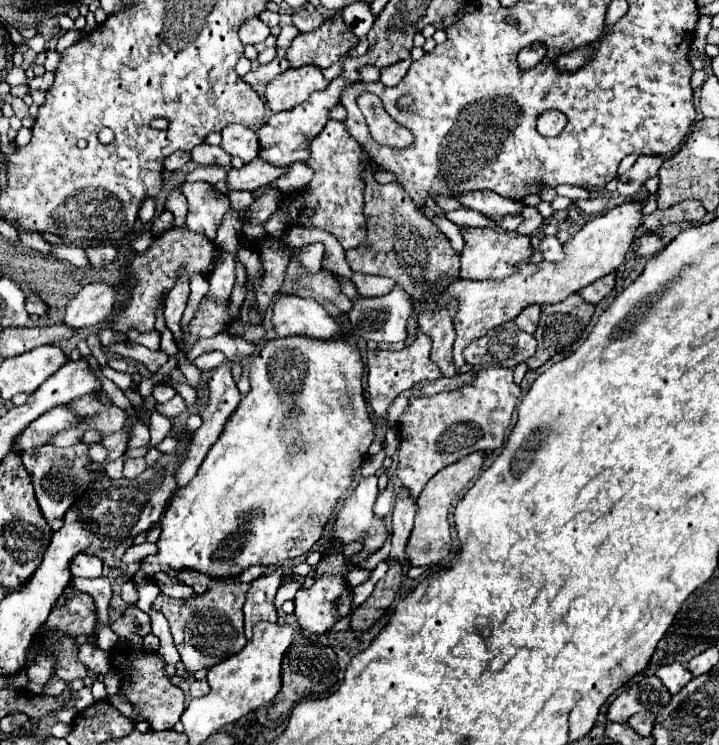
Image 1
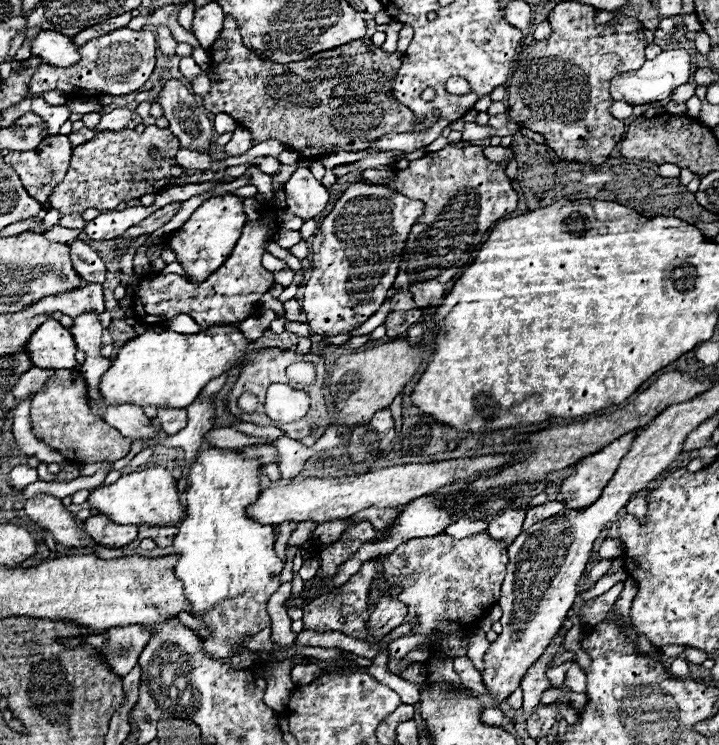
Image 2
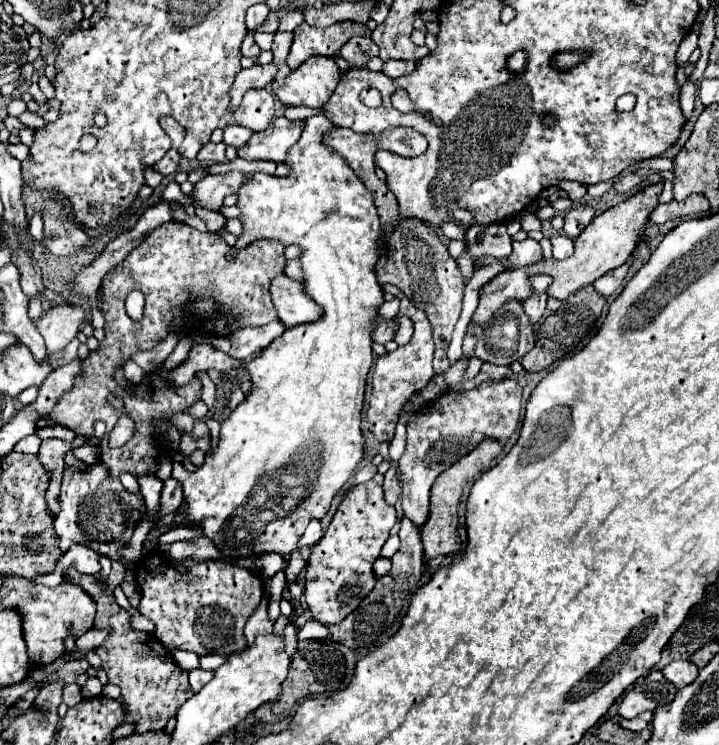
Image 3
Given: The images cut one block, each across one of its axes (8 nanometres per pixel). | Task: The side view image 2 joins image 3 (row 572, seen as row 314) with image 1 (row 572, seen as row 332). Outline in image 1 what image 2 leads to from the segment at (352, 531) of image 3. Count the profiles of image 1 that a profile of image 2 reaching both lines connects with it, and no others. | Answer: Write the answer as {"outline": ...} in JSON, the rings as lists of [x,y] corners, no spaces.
{"outline":[[[332,550],[314,568],[314,584],[306,590],[300,590],[294,598],[294,604],[296,604],[294,616],[302,630],[306,630],[310,634],[324,634],[340,618],[344,618],[350,612],[352,590],[344,584],[344,574],[346,574],[346,560],[342,558],[342,550]]]}

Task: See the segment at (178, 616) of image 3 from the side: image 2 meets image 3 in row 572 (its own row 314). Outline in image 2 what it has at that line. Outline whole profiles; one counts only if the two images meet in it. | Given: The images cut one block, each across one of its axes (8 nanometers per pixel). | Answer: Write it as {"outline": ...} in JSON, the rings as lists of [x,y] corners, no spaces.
{"outline":[[[264,208],[262,216],[264,218],[256,220],[254,224],[244,226],[234,252],[200,286],[190,284],[178,274],[146,276],[136,290],[138,296],[134,294],[134,310],[138,318],[146,324],[156,324],[156,322],[168,322],[178,314],[188,314],[202,328],[208,328],[208,326],[232,326],[236,322],[246,320],[248,316],[254,316],[254,312],[258,310],[256,306],[260,302],[260,296],[268,292],[274,284],[274,274],[262,268],[262,254],[266,252],[264,246],[278,232],[278,220],[274,208]]]}

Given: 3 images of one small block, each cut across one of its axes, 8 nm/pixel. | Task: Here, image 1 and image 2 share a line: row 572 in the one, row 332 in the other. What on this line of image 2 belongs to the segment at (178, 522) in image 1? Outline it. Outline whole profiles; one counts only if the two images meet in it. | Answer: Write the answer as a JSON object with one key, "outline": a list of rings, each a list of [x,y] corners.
{"outline":[[[212,326],[200,334],[158,332],[156,328],[148,328],[116,352],[110,368],[102,374],[98,390],[110,406],[128,402],[140,408],[186,408],[212,378],[244,358],[246,346],[246,338],[234,326]]]}

